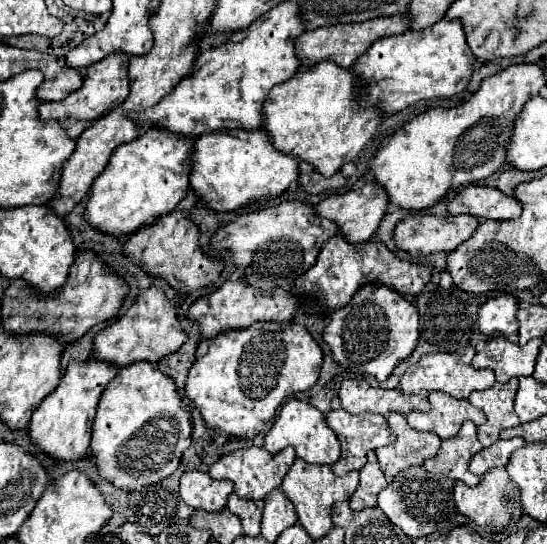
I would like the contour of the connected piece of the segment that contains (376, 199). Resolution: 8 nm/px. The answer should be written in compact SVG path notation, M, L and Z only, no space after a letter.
M366 183L362 189L358 191L346 191L346 193L340 193L340 195L332 195L328 199L324 199L322 203L318 203L314 207L316 215L318 217L324 217L324 219L330 219L336 223L336 227L340 229L340 235L352 243L352 245L358 245L358 243L366 243L378 229L382 217L386 215L386 209L388 209L388 197L384 193L384 189L380 189L376 183Z

